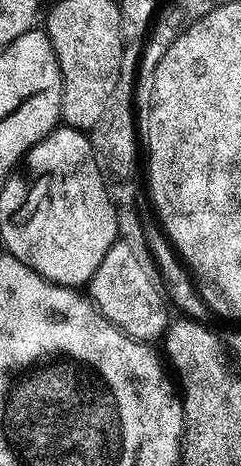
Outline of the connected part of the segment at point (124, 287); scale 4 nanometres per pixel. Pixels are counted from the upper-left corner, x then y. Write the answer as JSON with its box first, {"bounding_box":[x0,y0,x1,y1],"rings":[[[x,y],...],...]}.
{"bounding_box":[87,240,167,343],"rings":[[[117,240],[111,251],[103,255],[103,263],[99,263],[95,275],[90,279],[87,293],[98,311],[115,328],[123,330],[128,337],[133,337],[136,341],[153,343],[153,340],[156,337],[158,340],[167,328],[167,316],[165,317],[167,301],[154,274],[152,272],[149,274],[145,270],[141,260],[143,260],[142,254],[135,252],[131,248],[131,243]]]}

